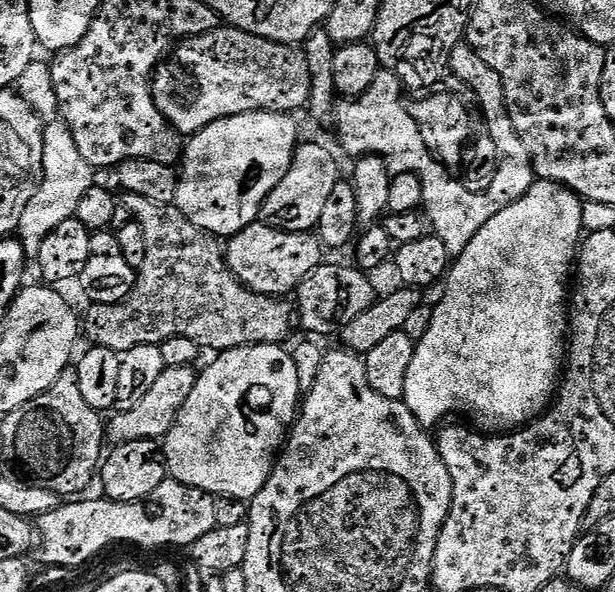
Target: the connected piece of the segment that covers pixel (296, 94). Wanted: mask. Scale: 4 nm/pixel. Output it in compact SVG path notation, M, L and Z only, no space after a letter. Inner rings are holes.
M225 24L220 28L194 38L183 38L175 47L177 58L162 60L153 72L151 85L155 108L182 136L198 134L207 124L231 116L239 116L256 110L270 110L276 114L292 115L293 110L304 111L311 96L311 71L304 49L288 46L275 40L263 40L251 36L251 32L236 30Z

